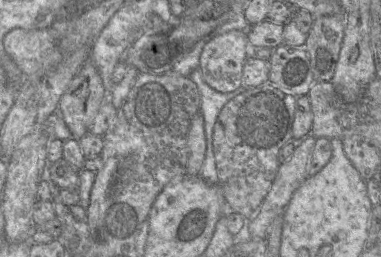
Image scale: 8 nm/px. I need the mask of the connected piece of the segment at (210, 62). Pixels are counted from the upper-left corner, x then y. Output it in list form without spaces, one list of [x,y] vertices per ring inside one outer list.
[[[232,30],[208,41],[200,55],[203,79],[221,93],[235,91],[242,84],[246,59],[250,56],[247,31]]]

